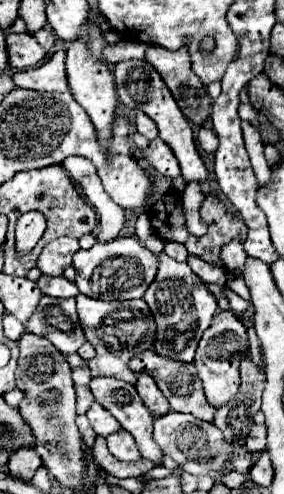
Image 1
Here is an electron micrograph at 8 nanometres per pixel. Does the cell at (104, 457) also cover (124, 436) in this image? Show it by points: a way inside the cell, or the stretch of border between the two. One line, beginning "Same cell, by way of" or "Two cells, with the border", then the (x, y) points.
Two cells, with the border (106, 438), (110, 453), (120, 461), (134, 462), (143, 458)

